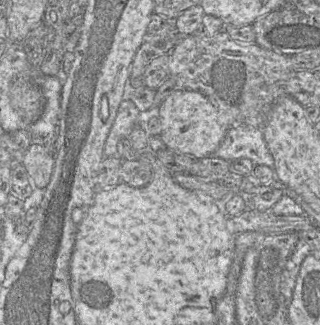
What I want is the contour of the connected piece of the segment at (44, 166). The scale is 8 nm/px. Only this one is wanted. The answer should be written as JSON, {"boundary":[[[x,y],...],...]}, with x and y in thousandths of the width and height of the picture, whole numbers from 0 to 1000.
{"boundary":[[[100,440],[66,502],[100,566],[122,582],[141,582],[153,566],[169,517],[169,483],[125,443]]]}

